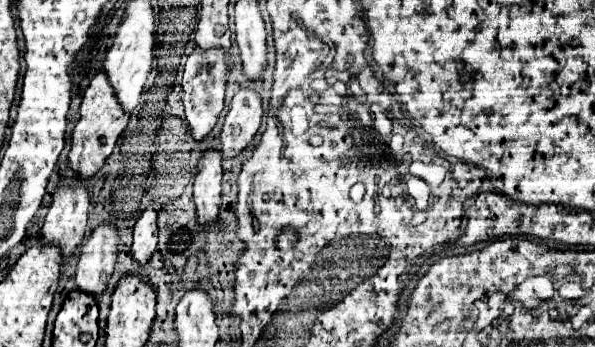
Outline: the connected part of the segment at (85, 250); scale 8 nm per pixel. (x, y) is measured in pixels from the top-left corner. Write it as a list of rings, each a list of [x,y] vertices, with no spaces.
[[[111,223],[97,225],[85,243],[79,247],[77,289],[99,295],[105,291],[115,267],[119,247],[119,229]]]

